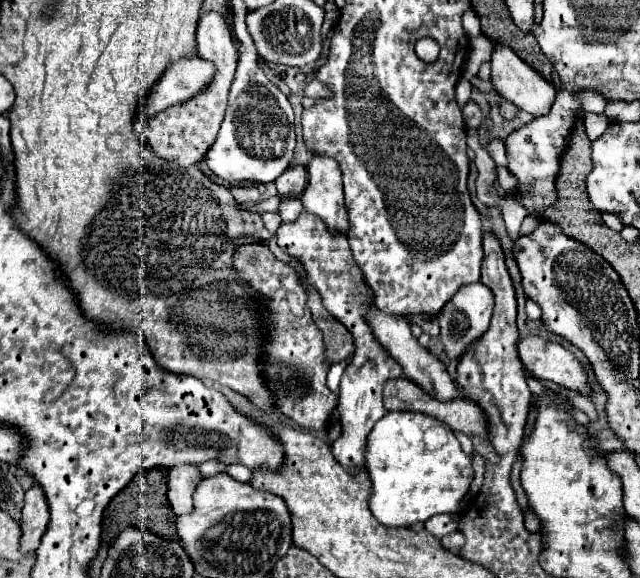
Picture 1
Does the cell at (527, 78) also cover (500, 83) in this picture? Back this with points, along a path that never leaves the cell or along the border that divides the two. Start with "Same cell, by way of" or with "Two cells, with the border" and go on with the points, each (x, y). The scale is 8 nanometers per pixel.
Same cell, by way of (514, 84)

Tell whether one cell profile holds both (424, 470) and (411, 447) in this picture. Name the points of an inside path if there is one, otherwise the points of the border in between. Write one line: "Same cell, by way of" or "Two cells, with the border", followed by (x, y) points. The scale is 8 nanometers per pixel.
Same cell, by way of (417, 459)

